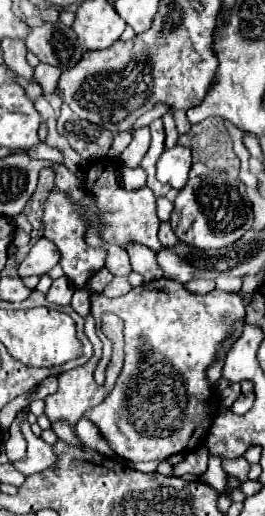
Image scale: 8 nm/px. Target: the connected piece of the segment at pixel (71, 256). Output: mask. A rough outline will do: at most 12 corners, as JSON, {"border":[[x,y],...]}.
{"border":[[58,188],[46,202],[44,236],[76,288],[105,267],[86,246],[86,220]]}

